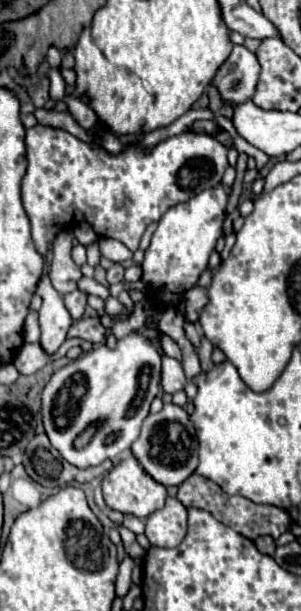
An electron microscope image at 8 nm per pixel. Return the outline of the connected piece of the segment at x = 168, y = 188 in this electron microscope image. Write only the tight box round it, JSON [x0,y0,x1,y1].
[21,125,229,255]

